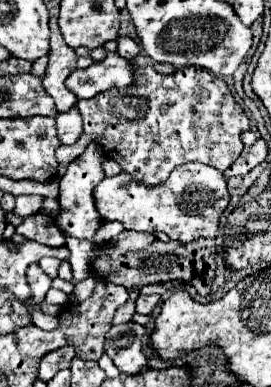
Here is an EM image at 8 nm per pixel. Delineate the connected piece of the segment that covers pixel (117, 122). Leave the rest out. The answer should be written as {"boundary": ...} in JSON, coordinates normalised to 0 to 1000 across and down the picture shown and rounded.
{"boundary":[[[561,171],[502,176],[494,212],[480,222],[443,233],[391,233],[332,258],[288,258],[280,274],[310,305],[310,346],[280,372],[221,377],[207,388],[207,408],[221,419],[214,460],[236,455],[251,419],[273,419],[332,367],[369,372],[391,403],[450,429],[450,444],[480,450],[487,460],[546,481],[576,481],[605,470],[605,460],[620,460],[620,450],[642,434],[686,419],[745,419],[827,444],[834,434],[856,429],[856,419],[886,403],[900,382],[886,346],[900,336],[923,336],[923,310],[900,295],[900,284],[863,264],[841,217],[819,202],[797,202],[790,191],[768,191],[768,181],[738,181],[716,171],[657,176],[627,196],[583,191]]]}

